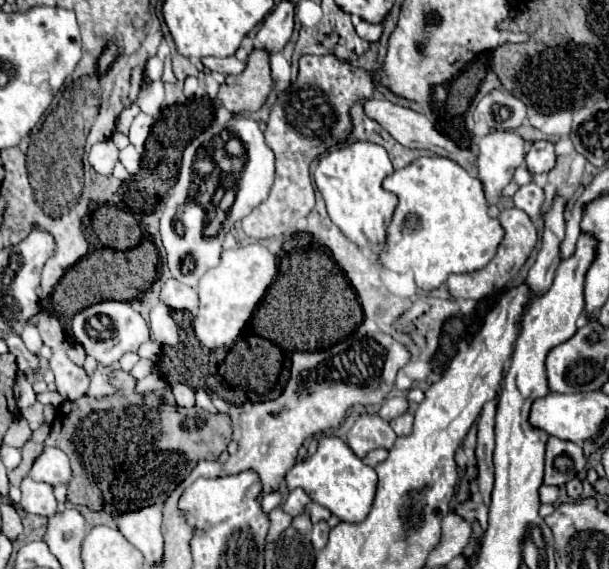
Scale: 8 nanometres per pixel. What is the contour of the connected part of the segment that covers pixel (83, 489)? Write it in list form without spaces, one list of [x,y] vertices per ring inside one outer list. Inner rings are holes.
[[[114,371],[110,381],[118,387],[116,395],[104,399],[84,395],[60,405],[46,439],[46,445],[60,447],[70,457],[74,475],[68,485],[68,501],[72,505],[86,505],[110,515],[138,511],[152,503],[160,505],[200,459],[216,461],[228,447],[232,439],[228,415],[210,415],[198,407],[172,407],[150,393],[136,395],[136,381],[126,371]],[[190,417],[196,417],[196,427],[182,427]]]

